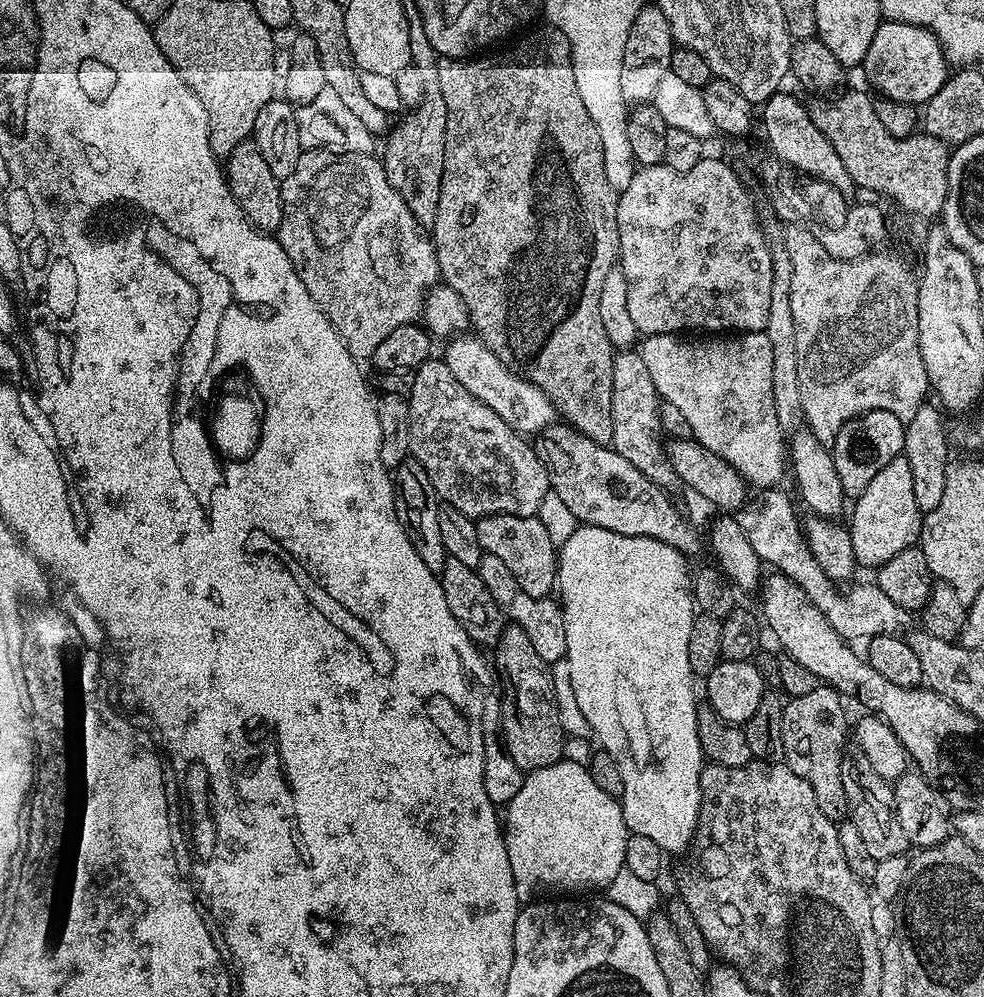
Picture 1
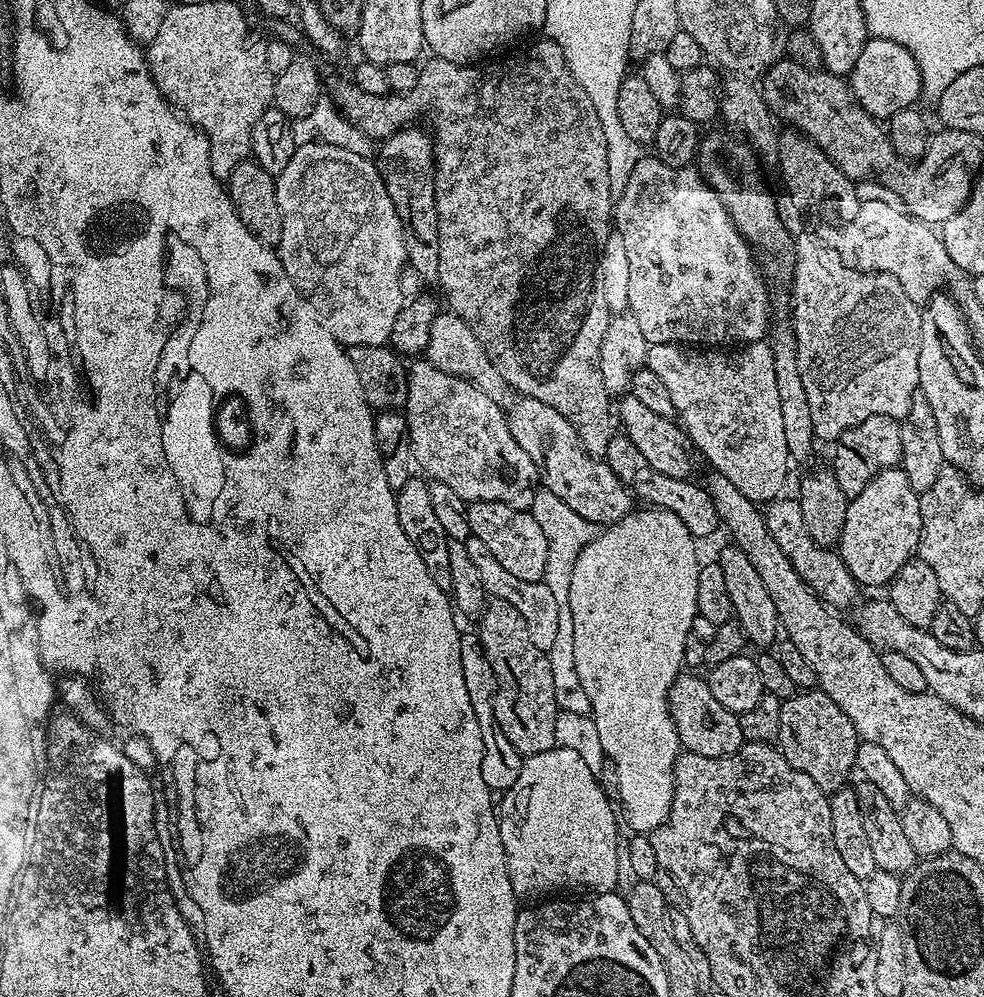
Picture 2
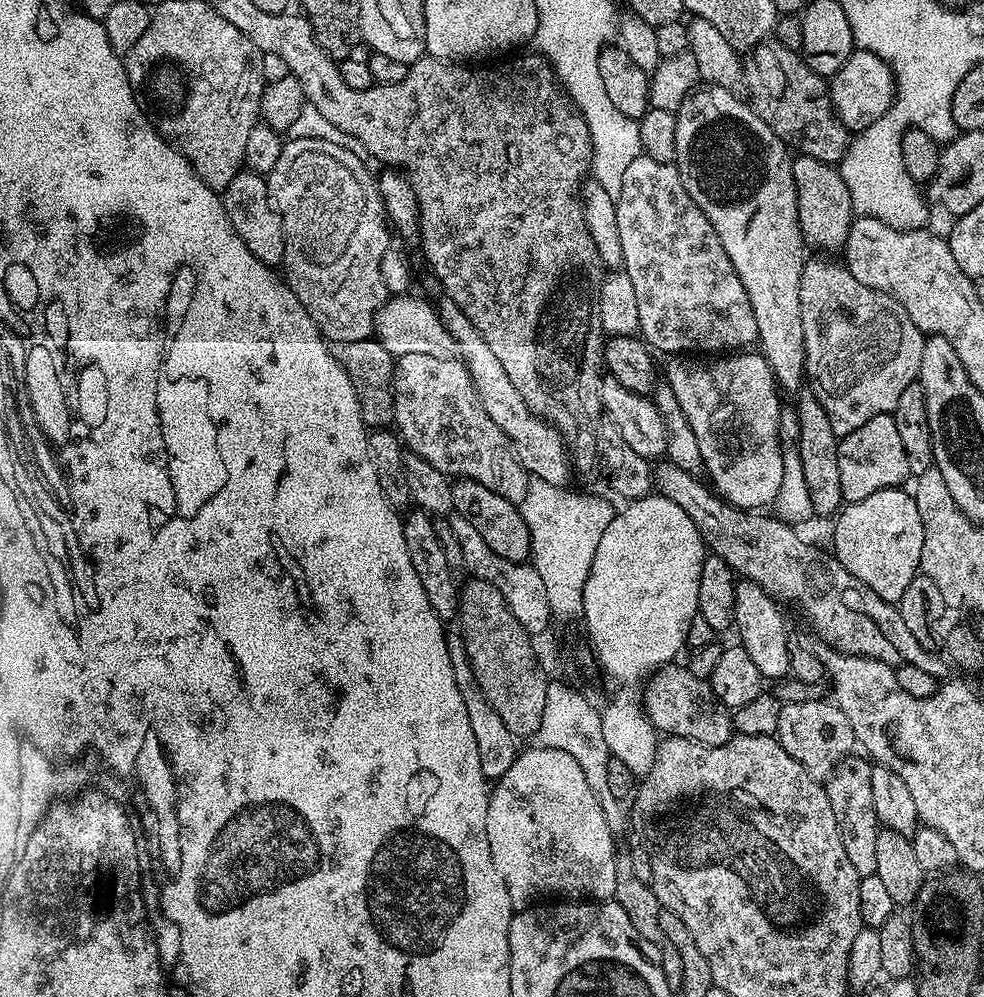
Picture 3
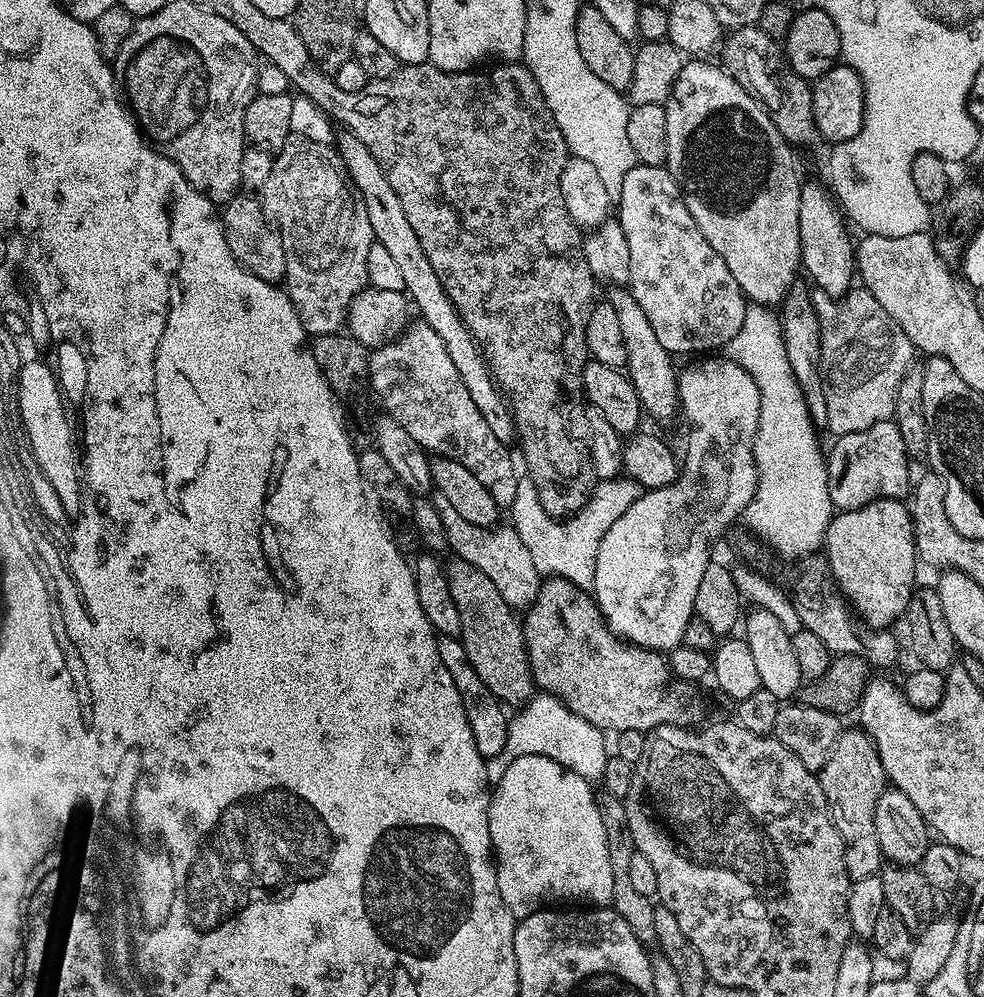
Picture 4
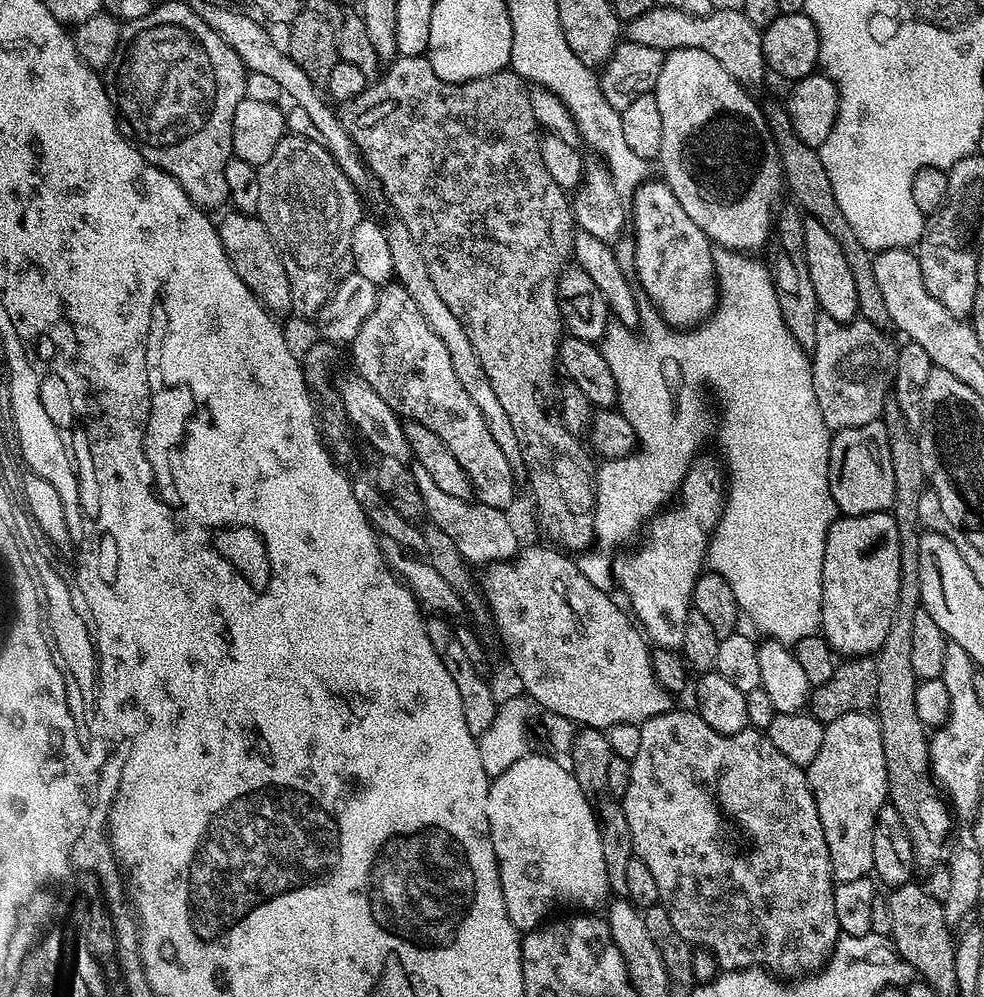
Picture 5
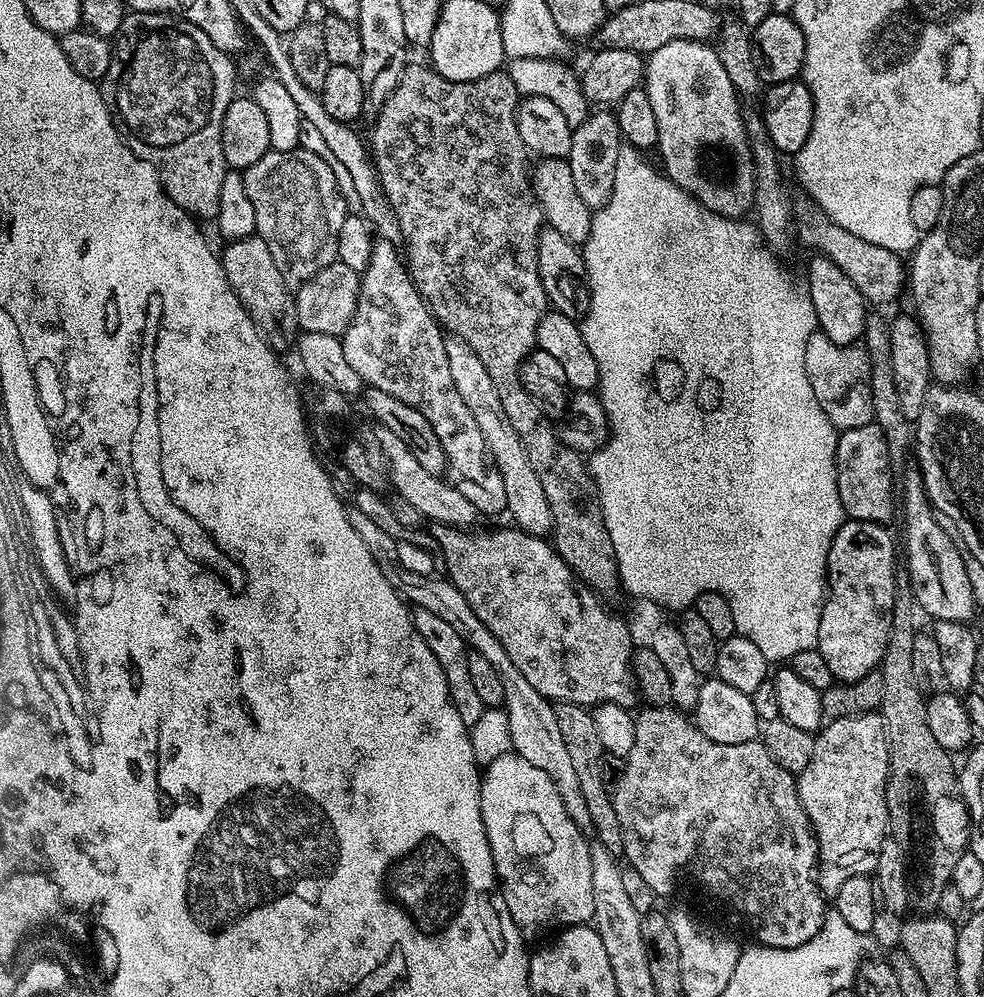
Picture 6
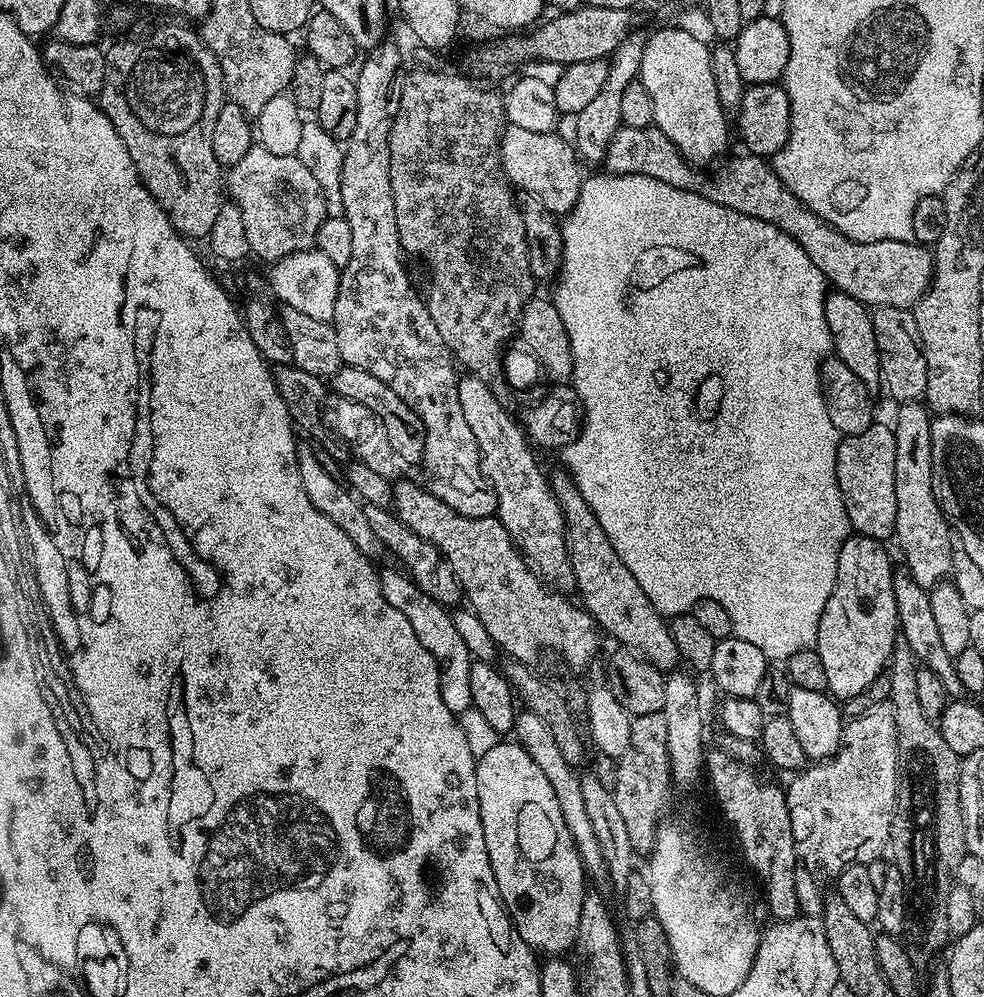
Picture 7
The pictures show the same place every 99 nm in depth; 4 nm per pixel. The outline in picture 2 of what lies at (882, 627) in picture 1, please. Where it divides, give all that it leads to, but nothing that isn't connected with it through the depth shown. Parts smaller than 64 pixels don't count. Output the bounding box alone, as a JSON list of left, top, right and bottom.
[764,497,860,610]

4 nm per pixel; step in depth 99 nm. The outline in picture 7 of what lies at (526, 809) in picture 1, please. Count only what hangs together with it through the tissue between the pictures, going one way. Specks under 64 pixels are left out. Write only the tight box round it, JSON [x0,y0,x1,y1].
[476,742,586,954]

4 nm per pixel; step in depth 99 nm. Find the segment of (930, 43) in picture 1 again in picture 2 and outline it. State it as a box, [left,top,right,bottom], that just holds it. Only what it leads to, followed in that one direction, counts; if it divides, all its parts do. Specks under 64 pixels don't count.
[850,38,922,122]

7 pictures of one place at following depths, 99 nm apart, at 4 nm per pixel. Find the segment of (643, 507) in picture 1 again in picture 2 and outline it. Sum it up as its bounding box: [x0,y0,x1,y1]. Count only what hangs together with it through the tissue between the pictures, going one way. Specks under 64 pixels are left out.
[506,395,634,526]

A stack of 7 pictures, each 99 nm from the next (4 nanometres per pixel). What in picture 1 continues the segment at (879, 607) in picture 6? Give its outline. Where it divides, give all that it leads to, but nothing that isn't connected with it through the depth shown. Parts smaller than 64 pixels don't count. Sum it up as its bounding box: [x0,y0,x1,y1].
[852,455,922,570]

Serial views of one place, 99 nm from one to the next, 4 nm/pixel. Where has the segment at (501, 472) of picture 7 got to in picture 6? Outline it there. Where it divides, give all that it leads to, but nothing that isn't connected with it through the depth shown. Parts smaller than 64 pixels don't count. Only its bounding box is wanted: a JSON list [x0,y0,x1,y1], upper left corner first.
[445,338,552,537]

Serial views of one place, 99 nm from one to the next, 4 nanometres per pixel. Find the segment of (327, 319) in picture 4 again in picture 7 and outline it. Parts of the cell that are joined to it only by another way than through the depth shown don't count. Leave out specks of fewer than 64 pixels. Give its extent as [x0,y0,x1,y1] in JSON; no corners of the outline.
[226,146,326,262]

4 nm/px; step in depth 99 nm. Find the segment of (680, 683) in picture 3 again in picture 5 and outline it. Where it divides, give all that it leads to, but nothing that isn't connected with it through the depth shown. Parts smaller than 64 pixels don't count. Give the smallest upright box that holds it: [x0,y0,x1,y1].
[478,546,673,730]

